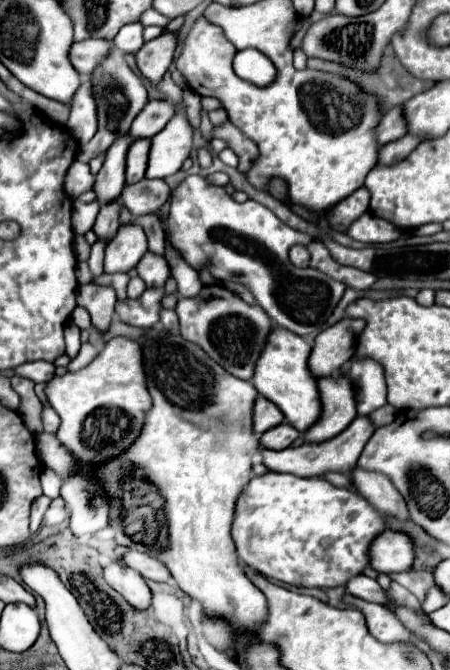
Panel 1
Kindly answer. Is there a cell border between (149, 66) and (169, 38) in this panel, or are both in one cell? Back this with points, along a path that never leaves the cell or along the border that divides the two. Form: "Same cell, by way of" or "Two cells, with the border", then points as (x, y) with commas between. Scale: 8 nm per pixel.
Same cell, by way of (159, 52)

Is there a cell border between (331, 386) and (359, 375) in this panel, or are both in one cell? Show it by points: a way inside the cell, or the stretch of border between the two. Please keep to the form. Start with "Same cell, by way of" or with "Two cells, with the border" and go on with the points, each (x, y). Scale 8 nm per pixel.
Two cells, with the border (347, 376), (347, 378), (349, 378), (349, 382), (351, 382), (351, 386), (353, 386), (353, 392), (355, 392), (357, 416)

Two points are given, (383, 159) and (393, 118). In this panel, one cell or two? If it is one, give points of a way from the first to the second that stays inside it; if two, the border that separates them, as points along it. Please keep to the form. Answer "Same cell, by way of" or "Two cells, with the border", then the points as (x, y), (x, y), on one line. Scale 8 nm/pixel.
Two cells, with the border (380, 147), (387, 145), (392, 141), (397, 141), (398, 139), (401, 139), (402, 137), (404, 137), (404, 135), (407, 134)

